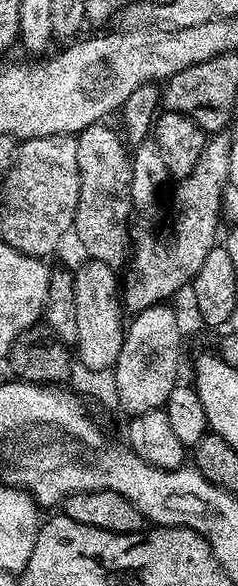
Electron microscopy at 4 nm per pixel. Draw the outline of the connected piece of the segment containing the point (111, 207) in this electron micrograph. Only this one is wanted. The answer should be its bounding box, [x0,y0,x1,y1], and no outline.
[74,122,133,270]

